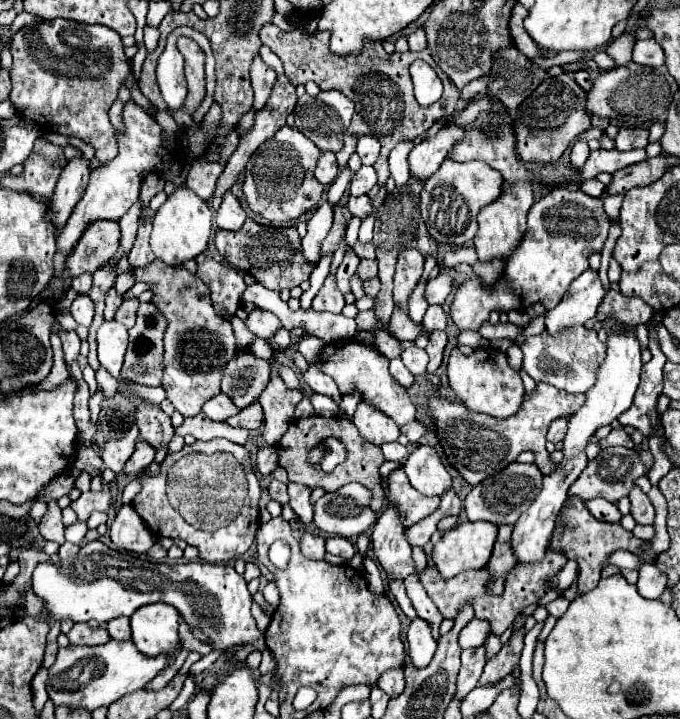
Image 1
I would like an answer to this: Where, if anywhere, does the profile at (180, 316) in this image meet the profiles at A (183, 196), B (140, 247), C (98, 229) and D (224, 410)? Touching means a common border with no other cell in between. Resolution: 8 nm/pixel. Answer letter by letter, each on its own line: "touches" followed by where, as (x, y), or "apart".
A: touches (168, 264)
B: touches (143, 265)
C: apart
D: touches (209, 400)

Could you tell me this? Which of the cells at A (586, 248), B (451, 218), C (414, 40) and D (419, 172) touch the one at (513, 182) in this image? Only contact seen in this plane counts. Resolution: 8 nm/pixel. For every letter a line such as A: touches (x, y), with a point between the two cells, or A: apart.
A: touches (524, 231)
B: touches (489, 202)
C: apart
D: touches (457, 140)

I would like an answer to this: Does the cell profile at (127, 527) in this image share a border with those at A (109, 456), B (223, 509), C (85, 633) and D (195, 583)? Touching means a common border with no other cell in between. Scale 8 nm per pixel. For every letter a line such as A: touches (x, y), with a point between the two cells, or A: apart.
A: apart
B: touches (143, 521)
C: apart
D: touches (124, 551)

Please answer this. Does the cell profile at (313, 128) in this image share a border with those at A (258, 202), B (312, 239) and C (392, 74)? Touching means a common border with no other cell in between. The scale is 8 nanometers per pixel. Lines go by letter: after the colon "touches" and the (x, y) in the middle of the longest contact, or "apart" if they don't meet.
A: touches (308, 138)
B: apart
C: touches (352, 115)

